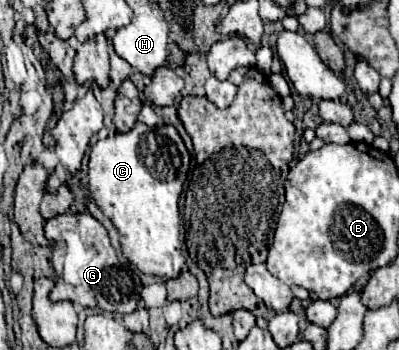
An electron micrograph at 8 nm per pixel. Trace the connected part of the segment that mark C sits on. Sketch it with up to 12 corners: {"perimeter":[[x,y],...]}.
{"perimeter":[[174,126],[90,150],[88,190],[140,272],[178,278],[190,154]]}

